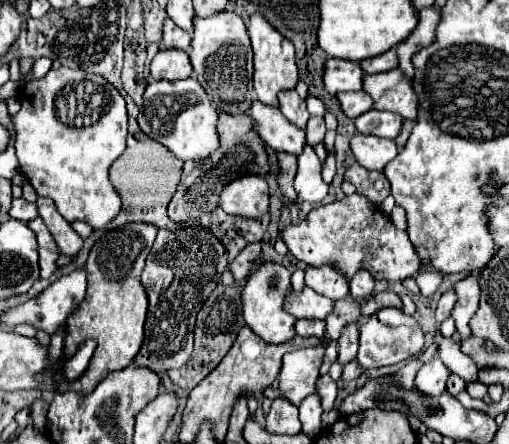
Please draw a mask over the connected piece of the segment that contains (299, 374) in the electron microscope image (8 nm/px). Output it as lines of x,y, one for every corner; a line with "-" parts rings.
326,346
300,348
284,356
280,370
280,392
292,404
298,406
308,394
314,394
324,348

